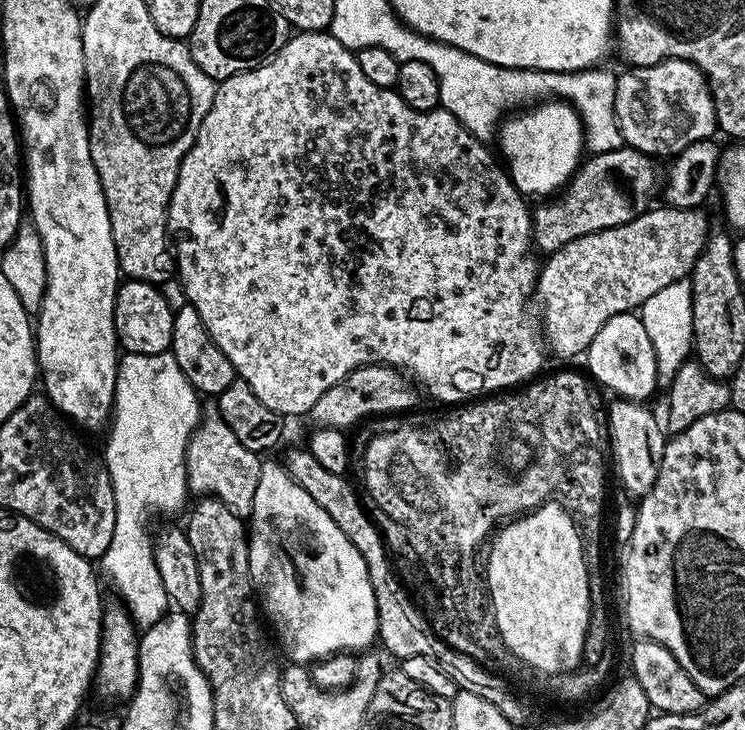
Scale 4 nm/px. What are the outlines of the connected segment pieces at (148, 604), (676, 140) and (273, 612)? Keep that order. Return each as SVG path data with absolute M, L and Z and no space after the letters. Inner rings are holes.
M171 351L161 352L158 356L134 356L124 354L119 357L116 366L116 393L112 403L110 427L107 429L108 441L104 444L102 459L108 476L112 480L112 489L116 499L116 517L114 518L114 538L102 558L104 572L110 583L120 595L123 605L132 623L141 629L150 627L163 618L169 611L170 601L166 586L162 586L162 577L158 575L158 566L154 566L153 533L148 533L148 523L152 516L172 516L190 496L186 478L186 446L192 432L200 424L202 400L196 387L182 374L178 362Z
M663 60L641 68L629 67L624 71L628 72L621 71L616 78L615 106L618 126L622 130L627 147L636 148L653 158L671 158L686 150L686 146L699 140L711 140L717 135L714 98L708 88L708 80L702 70L698 70L698 66L688 60Z
M265 459L260 465L250 532L252 587L262 601L273 635L280 636L288 651L289 661L307 665L345 650L364 648L377 639L374 590L362 554L338 530L338 522L298 486L281 461Z

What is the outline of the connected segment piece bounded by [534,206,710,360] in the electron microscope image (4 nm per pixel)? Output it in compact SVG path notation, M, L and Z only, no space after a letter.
M653 206L622 226L574 238L574 242L566 242L566 246L551 253L545 259L548 260L545 264L543 261L536 278L534 296L537 301L540 299L544 332L548 335L548 344L554 355L561 356L564 360L571 356L583 357L590 342L594 342L598 335L598 330L602 330L602 326L606 326L606 322L610 322L614 314L639 309L640 305L646 302L646 298L658 294L658 290L670 286L670 282L683 280L691 273L694 262L698 262L710 235L708 216L696 206L663 207Z

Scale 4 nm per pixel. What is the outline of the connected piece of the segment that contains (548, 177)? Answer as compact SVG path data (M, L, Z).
M557 99L537 102L509 115L498 129L499 140L501 152L499 155L506 161L506 168L512 177L512 184L528 198L533 198L532 196L548 198L559 193L576 173L576 169L580 167L582 157L586 152L583 120L580 119L571 104Z

